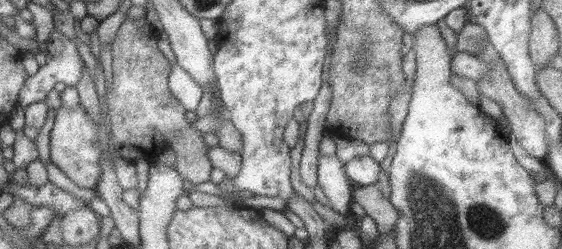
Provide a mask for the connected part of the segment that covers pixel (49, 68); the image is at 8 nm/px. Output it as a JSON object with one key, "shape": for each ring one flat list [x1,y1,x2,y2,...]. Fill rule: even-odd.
{"shape":[[53,30,48,37,48,58,36,74,28,77,19,94,19,105,23,108,32,103,44,102,48,92,59,82,74,86,83,77,83,61,76,44,62,32]]}

